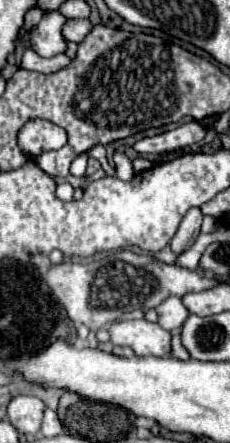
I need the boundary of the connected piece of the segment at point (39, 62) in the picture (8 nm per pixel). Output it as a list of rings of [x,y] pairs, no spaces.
[[[26,47],[24,55],[22,55],[22,63],[18,65],[18,69],[30,69],[30,71],[40,71],[40,73],[54,73],[54,71],[66,67],[68,63],[70,63],[70,57],[66,57],[64,53],[46,59],[46,57],[40,57],[36,51]]]

